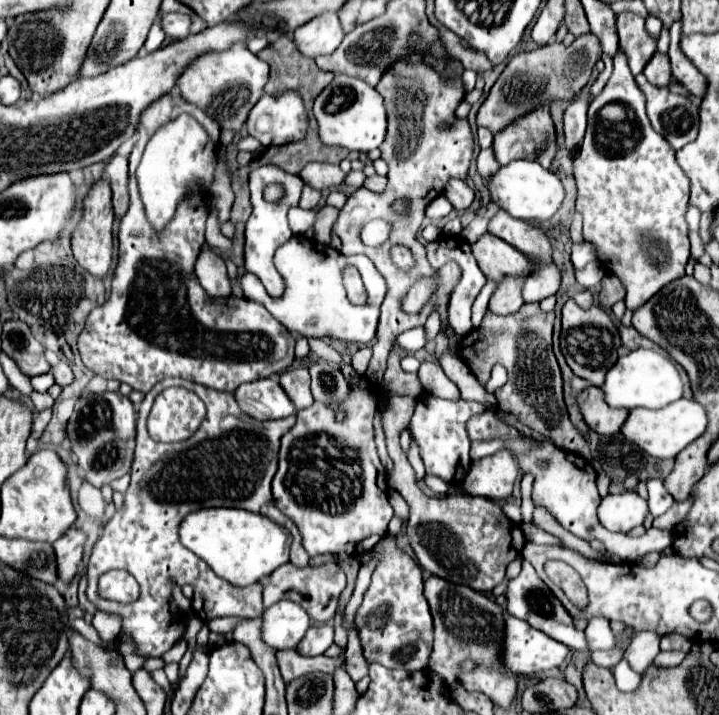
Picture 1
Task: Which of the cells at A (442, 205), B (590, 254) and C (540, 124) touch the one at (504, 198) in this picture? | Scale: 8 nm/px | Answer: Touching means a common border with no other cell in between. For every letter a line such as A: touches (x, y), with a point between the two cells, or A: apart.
A: apart
B: apart
C: touches (527, 160)

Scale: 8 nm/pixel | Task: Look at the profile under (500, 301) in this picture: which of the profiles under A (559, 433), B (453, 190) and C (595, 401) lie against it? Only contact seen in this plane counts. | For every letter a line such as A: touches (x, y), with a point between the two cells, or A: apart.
A: touches (506, 314)
B: apart
C: apart

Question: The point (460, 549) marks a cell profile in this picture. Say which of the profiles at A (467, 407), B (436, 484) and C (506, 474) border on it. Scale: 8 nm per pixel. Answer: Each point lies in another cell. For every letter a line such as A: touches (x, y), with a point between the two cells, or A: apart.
A: touches (415, 405)
B: touches (440, 495)
C: touches (480, 496)

